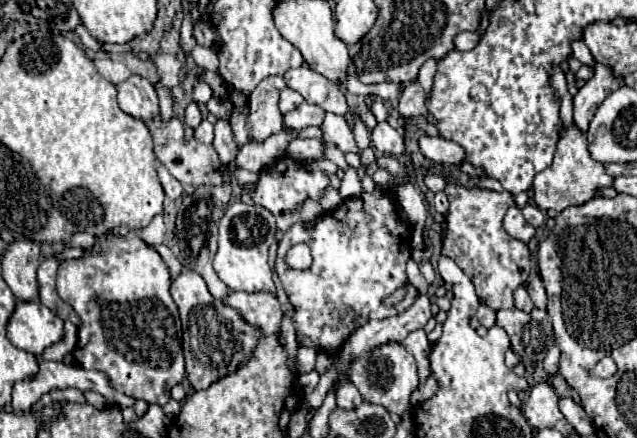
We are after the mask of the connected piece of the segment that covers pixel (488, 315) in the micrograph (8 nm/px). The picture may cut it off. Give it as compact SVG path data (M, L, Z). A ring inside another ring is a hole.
M481 305L479 311L477 311L477 319L483 327L493 327L495 325L495 311L491 311L487 305Z

